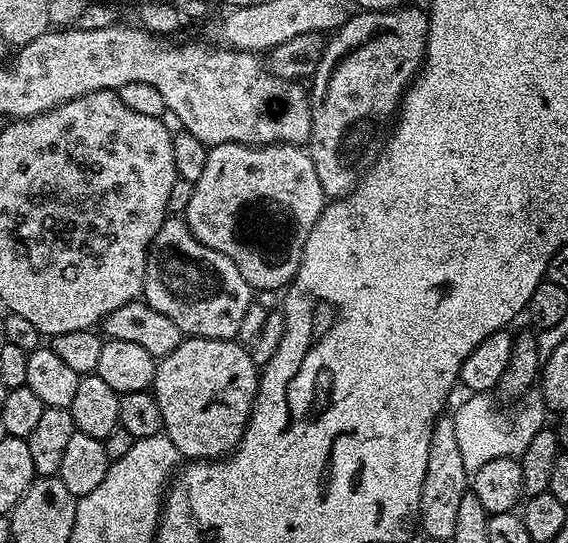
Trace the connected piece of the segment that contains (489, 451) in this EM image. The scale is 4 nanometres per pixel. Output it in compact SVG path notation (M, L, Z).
M469 394L464 398L466 400L458 406L457 412L452 413L452 418L459 450L463 453L463 466L471 474L477 472L483 462L491 462L493 458L520 458L523 450L527 450L527 445L531 443L531 438L535 438L535 434L546 427L547 409L545 401L540 398L522 399L514 403L517 405L510 412L489 404L490 397L485 394Z

